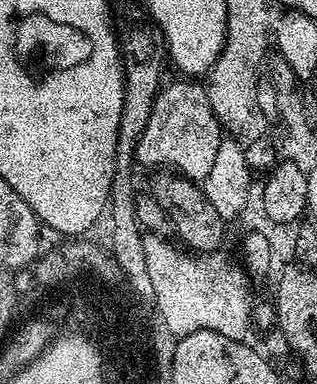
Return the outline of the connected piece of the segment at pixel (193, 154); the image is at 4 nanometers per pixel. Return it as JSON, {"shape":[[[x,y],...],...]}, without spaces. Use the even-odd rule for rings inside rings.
{"shape":[[[176,79],[176,81],[167,86],[165,84],[159,92],[156,94],[156,98],[151,109],[150,117],[148,117],[148,123],[146,123],[146,131],[142,131],[142,135],[138,140],[136,140],[136,156],[134,158],[135,164],[140,165],[160,165],[156,167],[163,167],[168,171],[175,171],[180,174],[181,178],[194,181],[197,183],[204,182],[210,173],[210,167],[214,164],[214,159],[217,158],[218,147],[222,140],[222,130],[220,124],[218,123],[216,116],[214,115],[213,107],[210,105],[209,95],[207,93],[207,88],[198,81],[192,79]]]}

